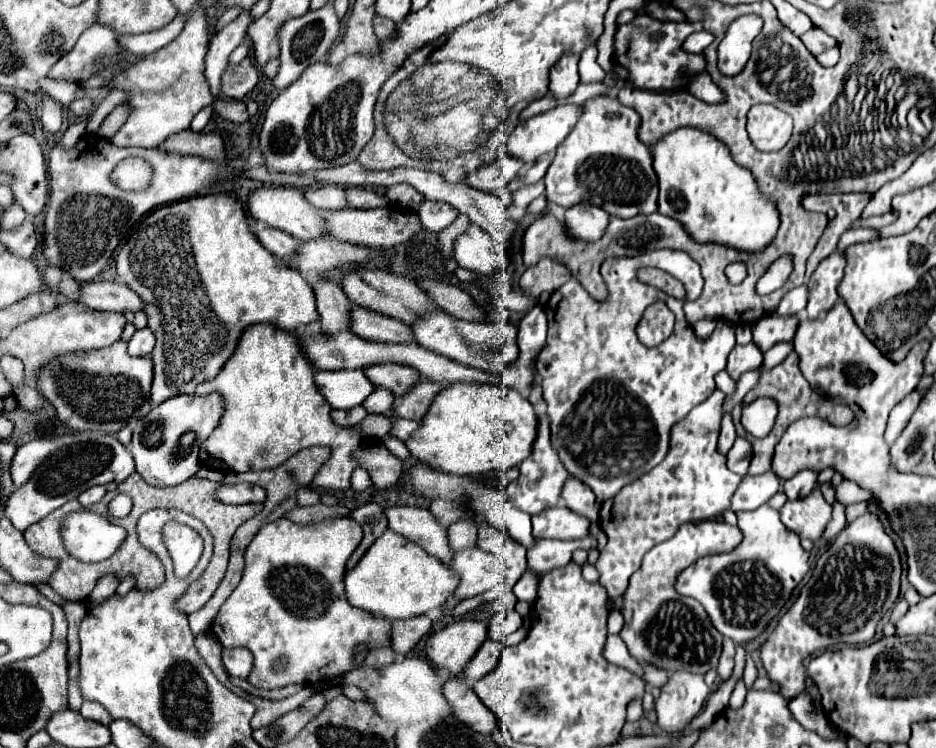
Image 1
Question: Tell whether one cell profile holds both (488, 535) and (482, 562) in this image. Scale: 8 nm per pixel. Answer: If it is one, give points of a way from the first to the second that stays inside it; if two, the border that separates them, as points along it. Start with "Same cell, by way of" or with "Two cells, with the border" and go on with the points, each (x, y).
Two cells, with the border (487, 590), (494, 587), (495, 583), (499, 581), (505, 565), (501, 565), (501, 561), (497, 561), (497, 556), (487, 553), (476, 546)

